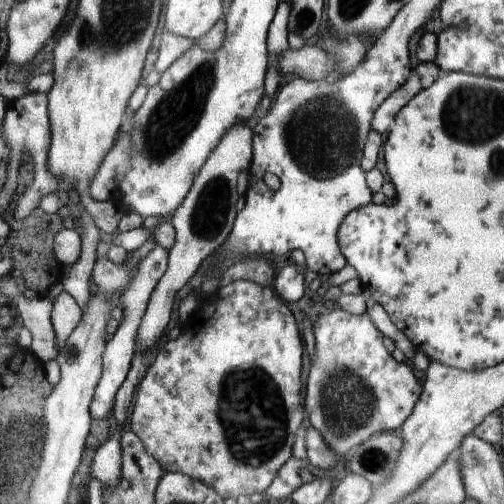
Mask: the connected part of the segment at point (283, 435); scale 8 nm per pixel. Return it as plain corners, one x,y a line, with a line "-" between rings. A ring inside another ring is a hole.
234,280
226,286
219,287
212,295
202,295
198,299
198,308
184,322
182,334
176,340
166,341
162,349
156,352
154,362
150,364
146,376
138,386
134,410
130,416
130,428
145,445
146,452
156,458
164,472
179,472
193,477
209,485
220,496
227,499
237,499
242,495
252,496
256,492
264,494
266,488
272,484
274,476
278,474
280,467
292,456
294,432
300,428
304,420
304,416
294,416
294,414
302,414
302,398
300,398
300,392
302,392
300,368
302,368
302,356
304,356
302,338
300,338
300,332
298,332
298,326
290,308
274,294
274,291
272,286
268,288
250,280

